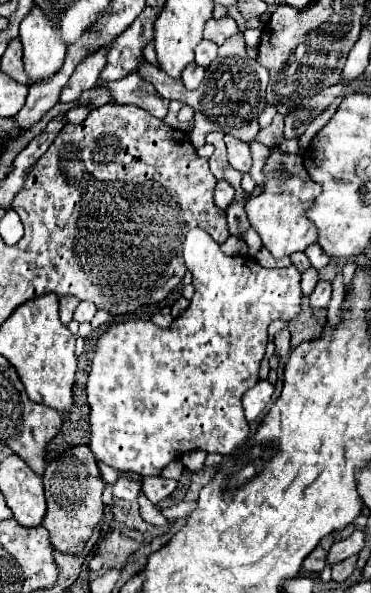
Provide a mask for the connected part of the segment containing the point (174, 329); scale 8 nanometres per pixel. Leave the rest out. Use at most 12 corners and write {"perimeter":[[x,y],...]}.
{"perimeter":[[185,235],[191,305],[95,345],[89,449],[159,475],[249,435],[301,273]]}

